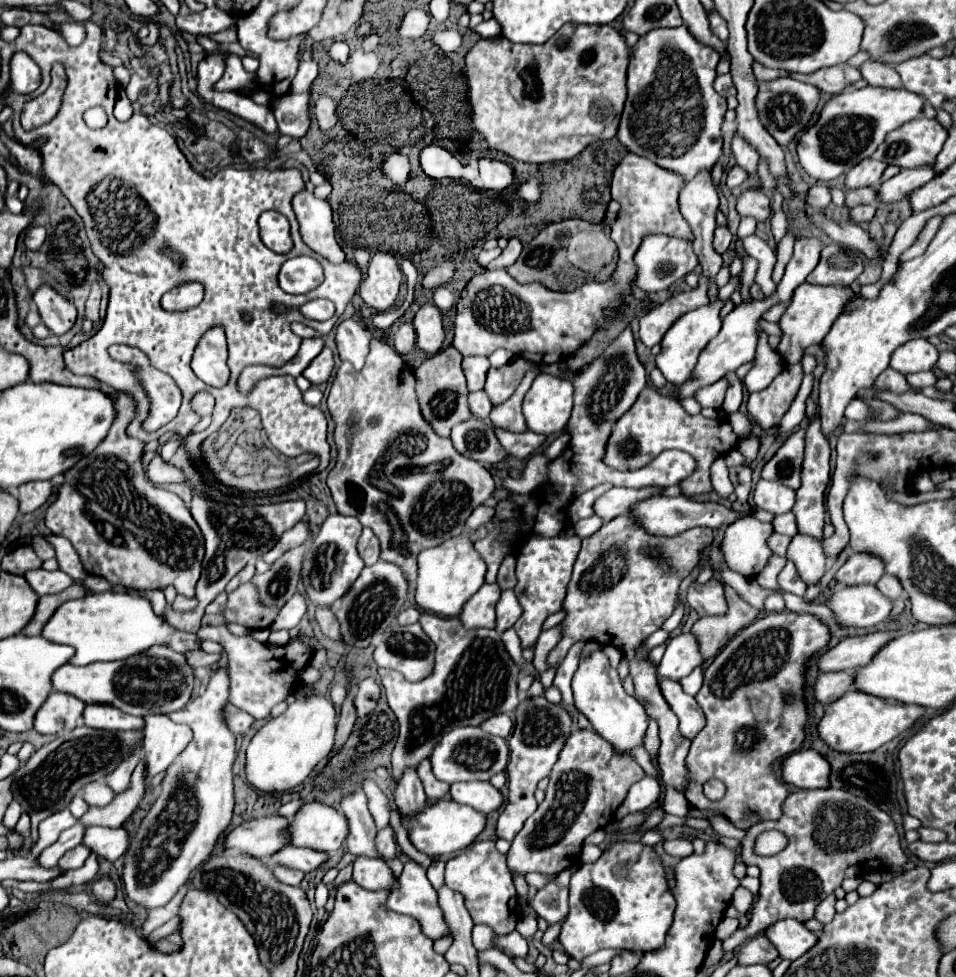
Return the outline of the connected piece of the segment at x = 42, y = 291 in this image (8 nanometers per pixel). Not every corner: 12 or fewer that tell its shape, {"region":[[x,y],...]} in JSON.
{"region":[[50,286],[34,292],[42,324],[60,336],[76,322],[74,304]]}

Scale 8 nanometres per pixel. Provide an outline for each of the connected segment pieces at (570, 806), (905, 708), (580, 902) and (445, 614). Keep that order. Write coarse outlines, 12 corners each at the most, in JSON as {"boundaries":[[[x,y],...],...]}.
{"boundaries":[[[572,732],[510,872],[558,876],[646,774]],[[850,690],[826,706],[820,738],[864,754],[908,730],[924,708]],[[608,848],[572,874],[558,940],[574,960],[664,944],[658,854]],[[468,536],[418,556],[414,602],[456,618],[484,584]]]}

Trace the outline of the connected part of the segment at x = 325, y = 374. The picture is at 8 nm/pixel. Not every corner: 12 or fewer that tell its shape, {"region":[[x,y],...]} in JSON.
{"region":[[326,348],[304,370],[314,386],[324,384],[334,370],[334,354]]}

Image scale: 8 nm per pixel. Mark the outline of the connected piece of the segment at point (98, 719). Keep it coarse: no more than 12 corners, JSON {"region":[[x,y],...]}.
{"region":[[88,704],[82,720],[88,728],[142,728],[144,720],[110,704]]}

